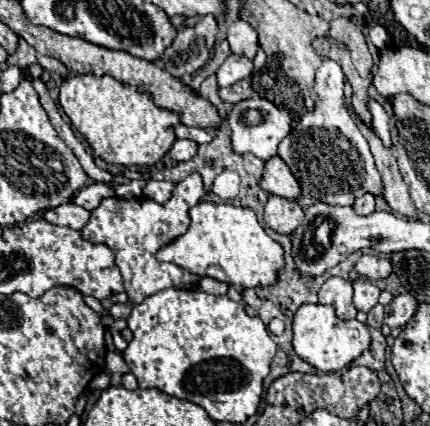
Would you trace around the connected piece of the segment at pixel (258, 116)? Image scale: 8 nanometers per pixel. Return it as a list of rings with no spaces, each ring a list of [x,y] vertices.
[[[252,95],[240,103],[236,103],[228,113],[228,125],[232,131],[232,151],[238,155],[252,153],[258,159],[268,159],[276,155],[278,143],[288,135],[288,129],[292,129],[292,115],[284,109],[278,109],[274,103],[260,95]]]

